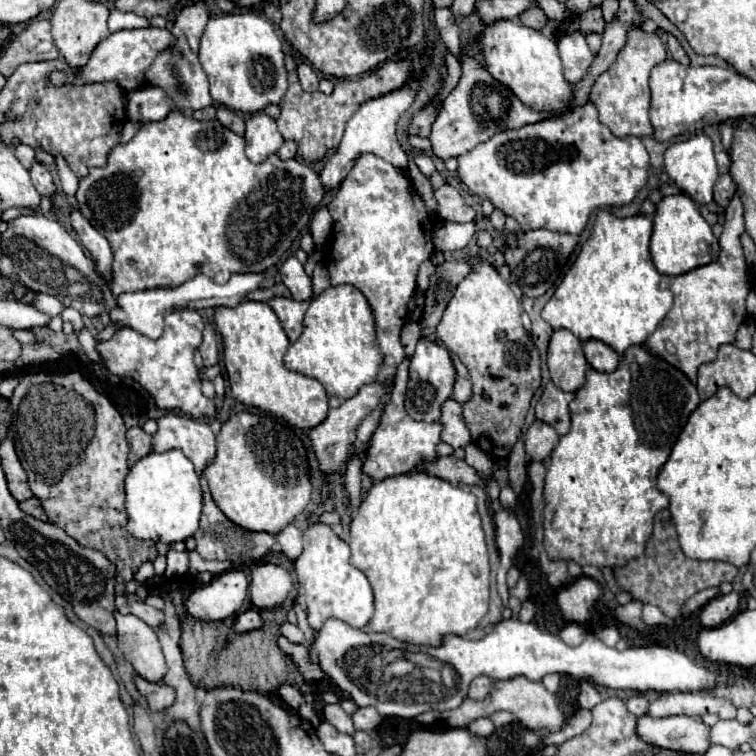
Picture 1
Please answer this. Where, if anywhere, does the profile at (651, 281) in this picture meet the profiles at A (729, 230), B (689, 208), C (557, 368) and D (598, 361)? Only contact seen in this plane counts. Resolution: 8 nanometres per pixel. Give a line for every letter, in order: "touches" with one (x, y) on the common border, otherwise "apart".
A: touches (667, 311)
B: touches (649, 249)
C: touches (571, 332)
D: touches (603, 343)

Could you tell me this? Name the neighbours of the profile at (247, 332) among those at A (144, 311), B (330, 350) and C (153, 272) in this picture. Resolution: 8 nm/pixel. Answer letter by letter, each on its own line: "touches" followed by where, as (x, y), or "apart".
A: touches (231, 306)
B: touches (303, 373)
C: apart

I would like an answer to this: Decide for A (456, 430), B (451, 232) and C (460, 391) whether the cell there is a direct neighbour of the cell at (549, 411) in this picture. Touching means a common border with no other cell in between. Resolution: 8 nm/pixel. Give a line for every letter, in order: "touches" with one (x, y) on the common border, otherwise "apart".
A: apart
B: apart
C: apart

